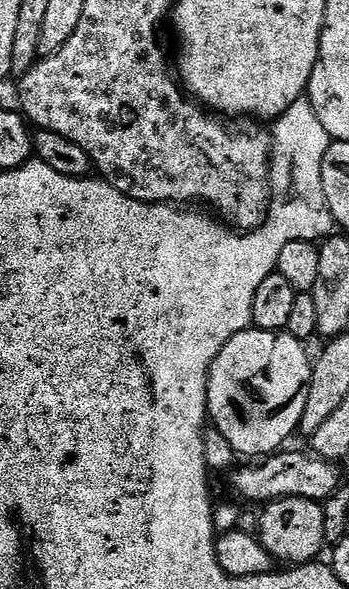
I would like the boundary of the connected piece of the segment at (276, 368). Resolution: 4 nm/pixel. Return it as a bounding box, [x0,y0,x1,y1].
[207,328,314,455]

